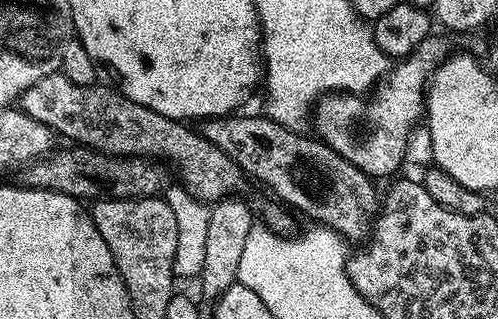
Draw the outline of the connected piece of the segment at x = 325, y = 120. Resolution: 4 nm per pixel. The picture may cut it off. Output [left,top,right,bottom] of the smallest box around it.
[312,36,451,179]

